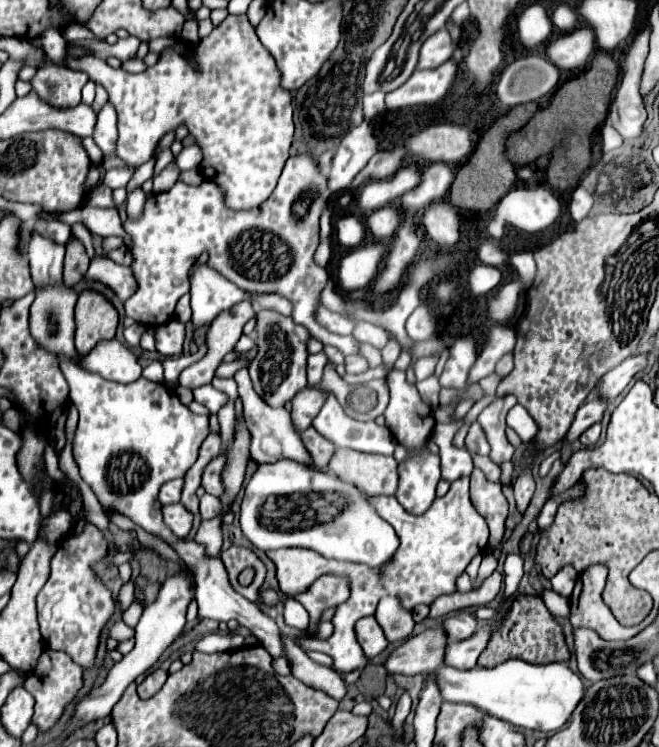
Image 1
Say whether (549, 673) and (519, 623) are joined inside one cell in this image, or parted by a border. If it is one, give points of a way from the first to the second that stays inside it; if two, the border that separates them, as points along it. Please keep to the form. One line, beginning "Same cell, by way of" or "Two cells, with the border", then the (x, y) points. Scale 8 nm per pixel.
Two cells, with the border (478, 665), (482, 667), (492, 668), (510, 659), (521, 659), (526, 660), (531, 664), (542, 665), (550, 664), (553, 662), (568, 663)

